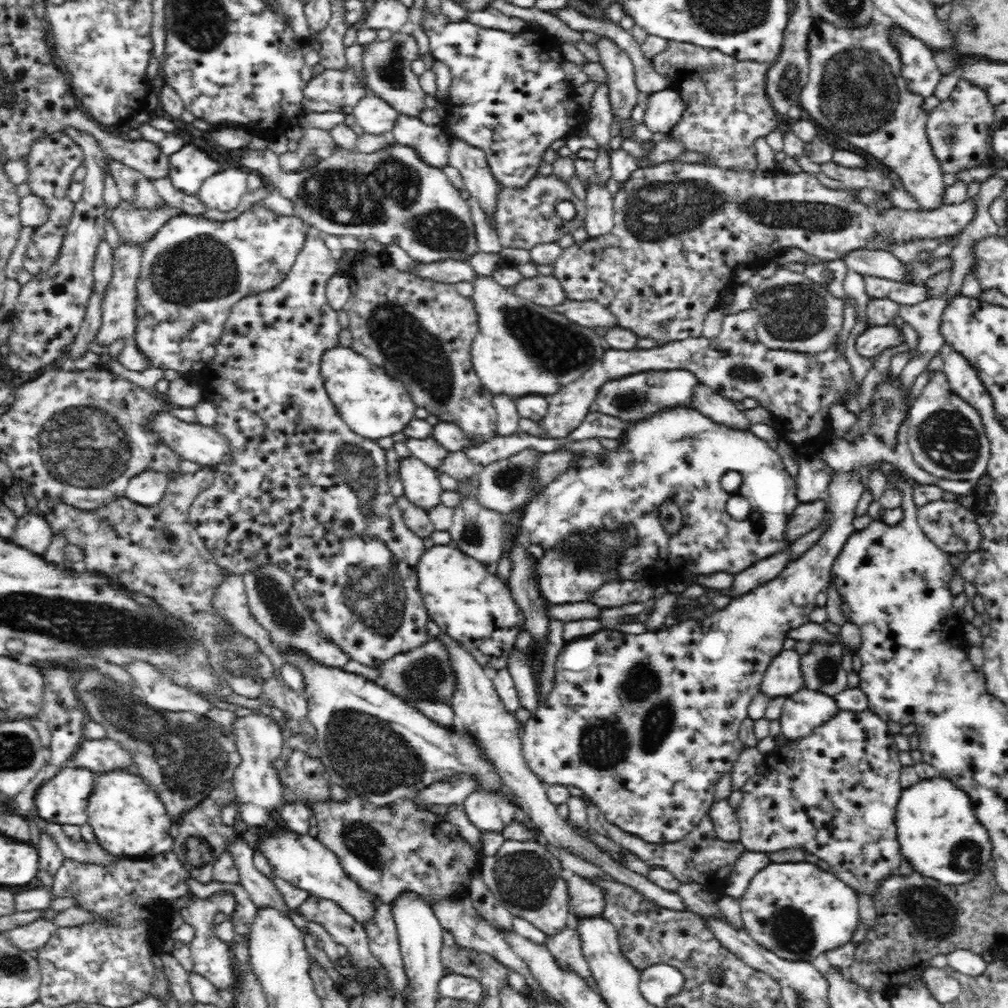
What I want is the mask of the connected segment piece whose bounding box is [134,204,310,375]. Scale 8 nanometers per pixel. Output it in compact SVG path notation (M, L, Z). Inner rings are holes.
M258 204L231 220L216 221L202 215L184 215L168 220L144 243L134 344L149 356L154 367L171 368L190 375L192 364L201 360L200 352L206 346L215 346L220 340L236 302L246 294L264 290L285 277L300 252L304 232L309 227L296 216L280 216Z

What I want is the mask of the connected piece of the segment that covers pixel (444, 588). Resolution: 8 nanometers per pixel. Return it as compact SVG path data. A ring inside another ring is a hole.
M450 544L426 549L418 567L429 618L461 642L489 672L507 667L519 634L526 630L527 614L497 567L480 562Z

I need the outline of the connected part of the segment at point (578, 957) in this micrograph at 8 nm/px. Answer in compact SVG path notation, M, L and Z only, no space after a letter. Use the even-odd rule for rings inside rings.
M570 921L570 926L559 936L549 938L549 943L545 948L555 958L555 964L560 967L561 970L572 971L580 979L584 979L586 986L590 987L592 991L598 992L598 983L596 977L592 974L592 971L581 954L581 945L579 944L579 938L574 933L574 922Z

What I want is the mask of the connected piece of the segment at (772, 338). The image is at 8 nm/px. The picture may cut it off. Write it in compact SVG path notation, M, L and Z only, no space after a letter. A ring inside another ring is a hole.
M777 263L776 270L770 278L765 278L762 280L762 283L759 287L754 289L753 297L751 298L751 308L757 310L757 313L760 314L760 318L757 320L757 337L762 340L762 342L772 350L789 350L792 352L806 354L808 356L814 356L823 352L826 352L830 347L834 346L835 341L837 340L838 332L842 330L842 322L844 320L844 309L843 301L833 296L831 292L826 290L826 287L823 284L814 282L811 278L808 278L806 275L792 270L787 264L782 265Z

